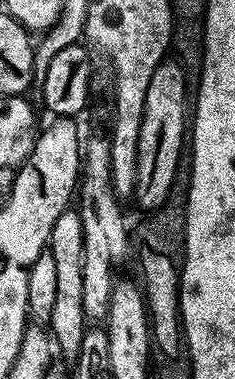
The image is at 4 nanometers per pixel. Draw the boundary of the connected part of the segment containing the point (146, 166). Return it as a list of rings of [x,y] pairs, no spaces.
[[[167,59],[152,71],[152,83],[148,83],[148,99],[144,99],[144,115],[138,144],[138,166],[133,204],[145,211],[159,209],[168,198],[176,179],[176,167],[180,159],[182,134],[188,129],[188,101],[186,105],[186,69],[177,60]]]

